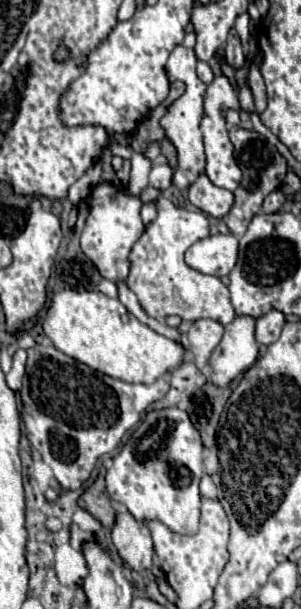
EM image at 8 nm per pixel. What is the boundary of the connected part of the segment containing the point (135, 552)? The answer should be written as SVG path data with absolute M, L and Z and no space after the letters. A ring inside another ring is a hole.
M117 512L115 526L111 528L111 540L119 556L127 562L129 568L137 572L151 568L151 560L153 560L151 532L129 512L123 512L123 514Z

